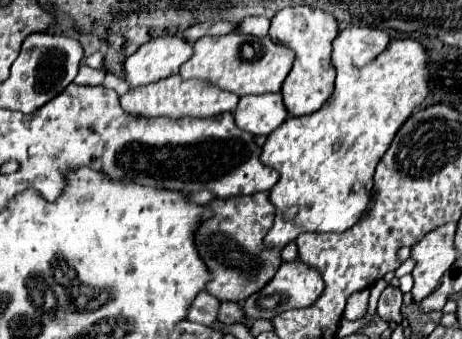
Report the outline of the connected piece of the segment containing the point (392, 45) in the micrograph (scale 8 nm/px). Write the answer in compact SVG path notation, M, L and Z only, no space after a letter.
M351 27L337 35L331 57L333 67L337 69L333 95L319 111L309 113L307 117L287 117L263 145L261 161L279 171L279 181L269 191L269 201L275 205L275 223L263 239L265 247L285 247L301 233L341 233L355 225L367 209L377 161L387 151L397 129L429 93L425 71L429 55L411 38L391 40L385 31L379 29Z

